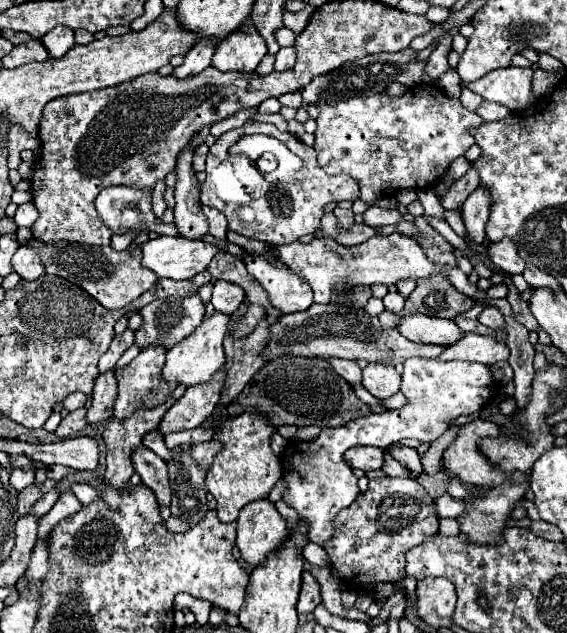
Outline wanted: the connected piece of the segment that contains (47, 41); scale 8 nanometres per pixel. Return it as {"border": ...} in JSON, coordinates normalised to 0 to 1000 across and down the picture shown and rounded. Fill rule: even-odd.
{"border":[[[101,41],[93,44],[90,51],[83,51],[72,66],[79,70],[83,82],[90,85],[90,92],[108,92],[115,88],[129,73],[132,73],[132,63],[129,63],[129,47],[118,44],[118,41]]]}

